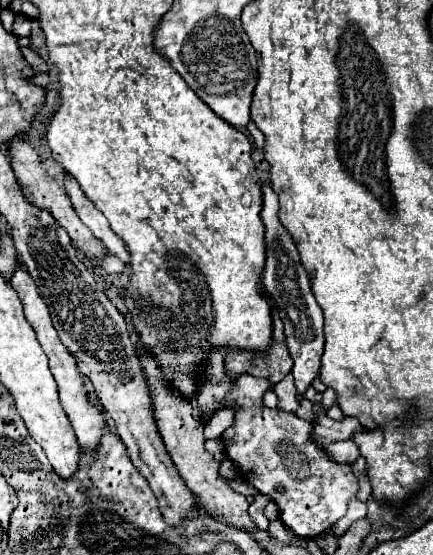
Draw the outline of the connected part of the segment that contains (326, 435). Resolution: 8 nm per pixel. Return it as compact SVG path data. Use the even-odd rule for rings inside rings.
M318 410L312 428L312 442L316 442L320 448L326 448L330 442L348 440L356 430L364 430L360 428L360 422L356 422L356 418L332 420L324 410Z

